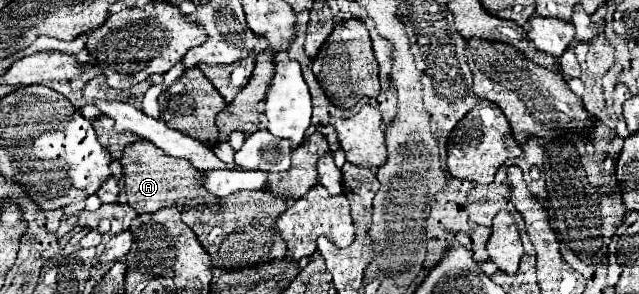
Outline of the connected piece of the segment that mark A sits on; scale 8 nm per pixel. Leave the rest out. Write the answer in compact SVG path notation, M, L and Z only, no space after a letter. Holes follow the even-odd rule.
M141 139L129 147L125 147L123 157L119 159L125 171L125 191L127 191L127 201L137 213L155 213L161 207L173 207L173 205L207 205L211 211L219 211L219 199L205 191L201 187L201 173L189 165L185 159L173 159L165 155L159 147L153 143ZM189 201L189 203L183 203Z

